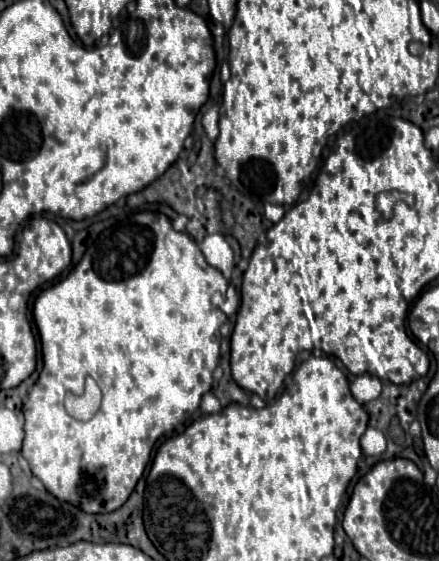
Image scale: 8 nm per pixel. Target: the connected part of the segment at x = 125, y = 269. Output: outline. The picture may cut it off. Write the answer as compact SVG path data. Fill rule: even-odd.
M132 213L130 217L122 219L118 225L106 229L96 239L96 243L92 247L88 247L82 261L68 273L66 279L52 285L50 289L44 289L36 297L34 321L36 321L40 341L42 341L44 369L42 369L42 373L40 373L36 385L32 387L28 401L24 405L24 411L26 411L26 415L24 415L24 419L26 419L26 423L24 423L24 433L26 433L24 453L26 453L26 461L32 469L32 475L36 475L54 497L58 497L60 501L68 501L86 513L110 513L126 503L126 499L134 491L138 479L142 477L142 473L150 461L150 453L152 453L156 441L160 437L164 437L166 433L172 433L174 427L186 423L186 419L190 419L200 409L202 397L212 389L212 381L214 381L212 373L218 367L218 359L220 359L220 343L218 343L220 341L220 327L226 321L226 315L218 307L212 305L212 295L226 293L226 289L228 289L228 281L224 279L224 275L218 269L214 269L212 265L206 263L206 259L202 257L194 239L190 239L186 233L174 231L170 221L160 213ZM86 377L92 377L94 381L98 381L98 385L102 389L102 407L98 409L98 413L90 421L82 423L66 413L64 397L66 397L66 393L82 395L82 383Z

